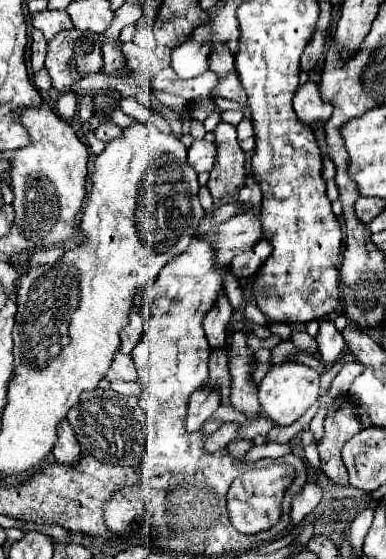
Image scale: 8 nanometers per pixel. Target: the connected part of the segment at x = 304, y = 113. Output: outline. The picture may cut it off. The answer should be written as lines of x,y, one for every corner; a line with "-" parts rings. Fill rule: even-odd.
306,81
304,85
300,85
296,89
292,103
294,103
294,111
296,111
298,119
310,127
318,119
328,121
328,117
332,113
332,105
320,97
320,87
312,81

